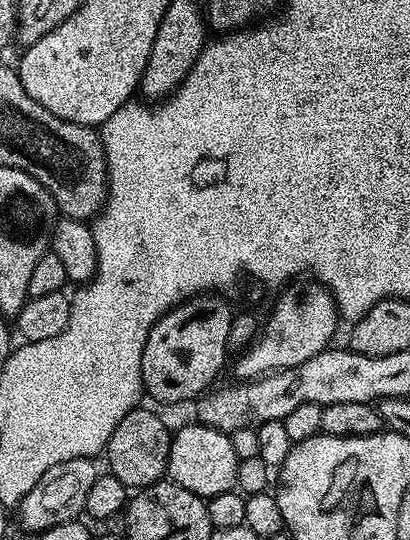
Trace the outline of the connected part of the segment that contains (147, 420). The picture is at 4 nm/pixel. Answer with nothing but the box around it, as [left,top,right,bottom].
[104,409,171,492]

